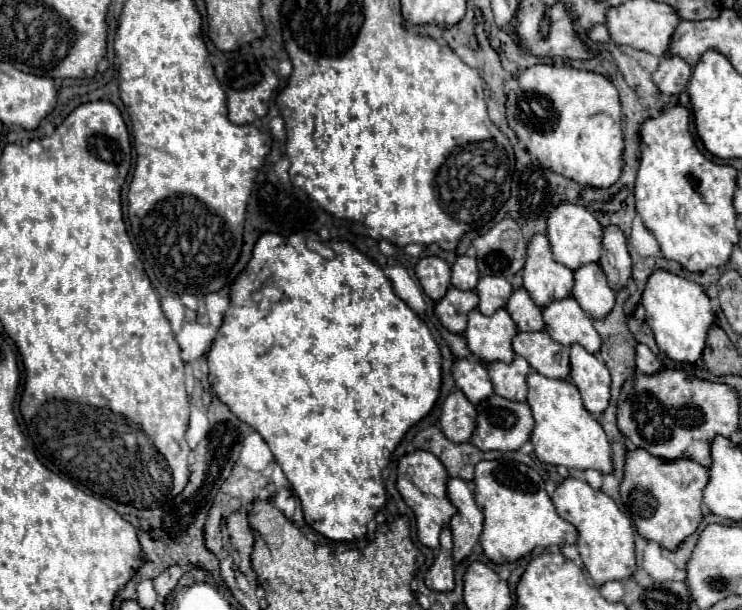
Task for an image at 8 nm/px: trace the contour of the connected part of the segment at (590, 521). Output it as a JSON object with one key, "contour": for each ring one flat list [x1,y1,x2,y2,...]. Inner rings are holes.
{"contour":[[576,478,564,480,554,496,552,502,556,506,556,512,576,526,578,530,578,548,576,546,562,546,558,548,560,554,564,554,574,564,586,566,590,578,596,586,602,586,610,580,624,580,630,578,636,572,636,552,634,552,634,526,632,522,620,512,616,502,606,496,602,490,590,488,586,482,580,482],[582,556,582,562,580,562]]}

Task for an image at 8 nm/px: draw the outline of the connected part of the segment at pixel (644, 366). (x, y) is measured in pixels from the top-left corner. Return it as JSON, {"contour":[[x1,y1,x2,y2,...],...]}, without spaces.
{"contour":[[638,344,638,372,640,374,656,374,660,370,664,370,664,364,650,352,650,348,646,344]]}

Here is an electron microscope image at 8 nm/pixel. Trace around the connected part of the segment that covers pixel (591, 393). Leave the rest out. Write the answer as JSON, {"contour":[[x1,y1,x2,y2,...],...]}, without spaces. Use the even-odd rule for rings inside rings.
{"contour":[[574,344,570,348,570,366,572,366,570,378,578,386,586,410,590,410,590,414,596,416,604,414,610,402,610,382,612,382,606,364,598,356]]}

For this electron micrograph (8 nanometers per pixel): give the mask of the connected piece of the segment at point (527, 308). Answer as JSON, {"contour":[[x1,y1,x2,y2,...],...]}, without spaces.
{"contour":[[520,288,514,290,514,294,510,296,510,302,506,306,506,310,510,312,512,320,516,322,520,332,538,332,538,330,546,330,546,322,542,318,542,308,538,308,530,294]]}

